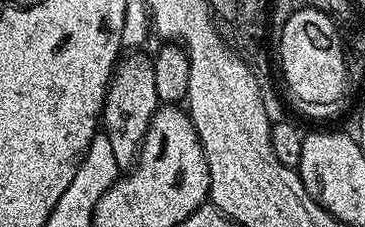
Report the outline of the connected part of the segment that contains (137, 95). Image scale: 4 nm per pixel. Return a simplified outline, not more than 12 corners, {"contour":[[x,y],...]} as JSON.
{"contour":[[119,58],[101,130],[120,171],[137,164],[158,112],[154,60]]}

